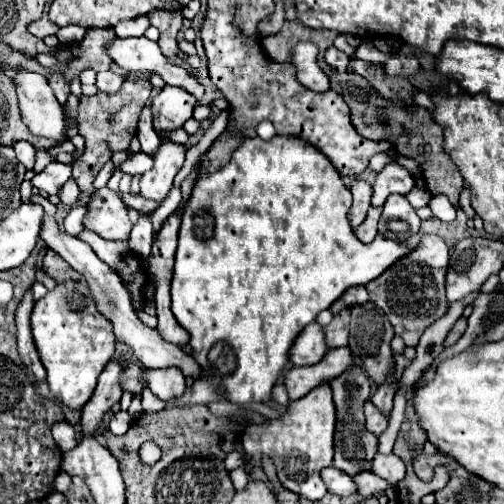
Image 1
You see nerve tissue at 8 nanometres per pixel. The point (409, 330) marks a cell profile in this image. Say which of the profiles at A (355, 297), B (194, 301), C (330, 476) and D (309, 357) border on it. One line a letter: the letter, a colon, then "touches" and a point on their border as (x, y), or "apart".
A: touches (367, 292)
B: touches (387, 268)
C: apart
D: apart

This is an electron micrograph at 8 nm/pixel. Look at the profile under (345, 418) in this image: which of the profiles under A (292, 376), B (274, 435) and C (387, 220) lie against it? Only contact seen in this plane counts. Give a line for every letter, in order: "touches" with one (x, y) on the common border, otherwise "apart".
A: touches (341, 373)
B: touches (334, 424)
C: apart

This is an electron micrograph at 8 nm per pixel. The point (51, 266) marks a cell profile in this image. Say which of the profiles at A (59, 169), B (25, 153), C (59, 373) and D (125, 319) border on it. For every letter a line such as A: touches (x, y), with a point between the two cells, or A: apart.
A: apart
B: apart
C: touches (69, 279)
D: touches (66, 261)

